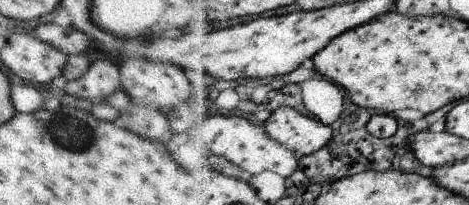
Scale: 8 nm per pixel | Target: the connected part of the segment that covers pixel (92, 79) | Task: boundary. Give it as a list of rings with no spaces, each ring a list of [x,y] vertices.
[[[99,60],[91,65],[81,78],[74,81],[67,81],[64,90],[75,98],[83,98],[83,100],[96,102],[105,101],[110,94],[121,88],[120,70],[113,63],[109,62],[109,60]]]

